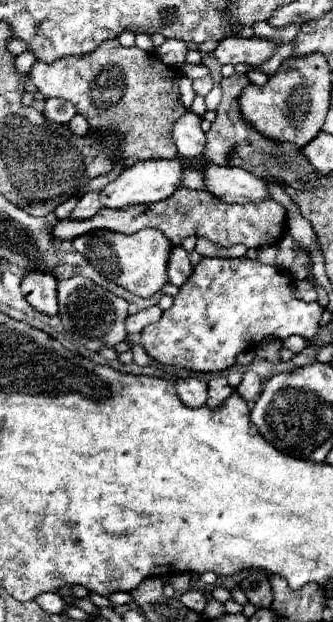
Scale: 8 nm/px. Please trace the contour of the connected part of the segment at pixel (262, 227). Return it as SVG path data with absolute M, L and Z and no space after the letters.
M178 188L174 196L168 196L166 200L154 204L138 204L122 210L102 208L96 216L88 220L58 220L52 230L52 236L54 240L72 240L76 236L82 236L98 228L122 234L134 234L142 228L158 228L172 244L180 244L184 238L196 236L196 238L206 238L224 248L236 244L244 244L246 248L264 248L264 246L276 246L280 238L286 234L286 210L270 198L262 202L228 204L206 190Z

